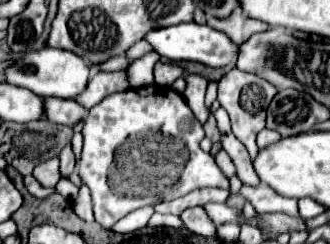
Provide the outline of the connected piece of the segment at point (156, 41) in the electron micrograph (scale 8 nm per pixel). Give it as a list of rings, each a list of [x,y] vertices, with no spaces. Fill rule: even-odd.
[[[181,23],[165,29],[155,29],[145,33],[143,39],[153,47],[155,53],[159,53],[169,61],[197,61],[209,67],[225,67],[227,63],[235,65],[239,51],[237,45],[225,33],[211,29],[209,25],[197,25],[197,23]]]

